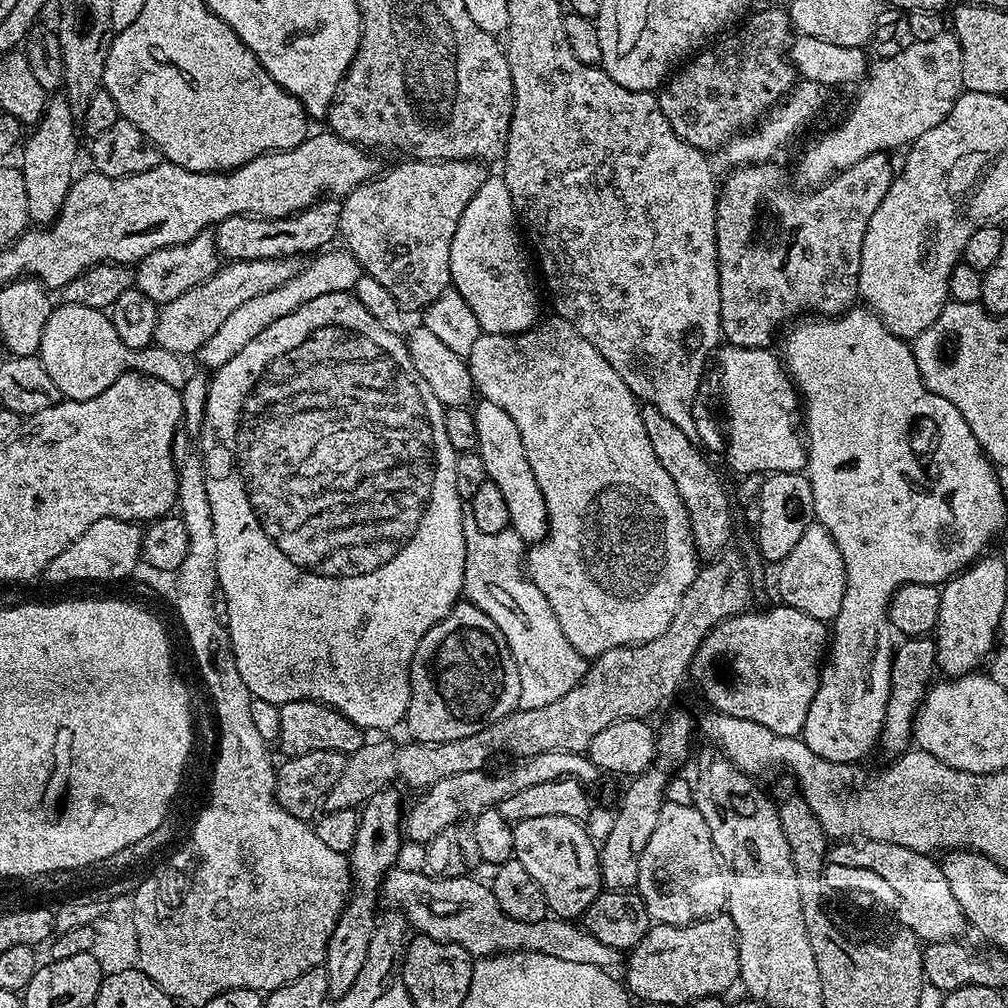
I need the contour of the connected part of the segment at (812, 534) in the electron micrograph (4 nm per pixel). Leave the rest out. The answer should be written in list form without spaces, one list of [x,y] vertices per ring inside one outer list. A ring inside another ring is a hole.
[[[811,523],[808,529],[798,538],[794,550],[779,561],[780,573],[776,576],[776,588],[785,605],[794,610],[802,610],[802,614],[810,614],[810,618],[818,618],[825,622],[836,619],[838,610],[842,610],[842,596],[846,594],[846,566],[842,562],[842,554],[838,554],[838,546],[834,538],[818,523]]]

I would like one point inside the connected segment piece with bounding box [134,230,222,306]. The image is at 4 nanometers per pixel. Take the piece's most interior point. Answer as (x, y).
(166, 273)

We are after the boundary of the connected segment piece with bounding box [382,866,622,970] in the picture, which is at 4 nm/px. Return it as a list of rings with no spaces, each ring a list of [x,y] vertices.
[[[397,867],[384,877],[383,895],[388,896],[389,905],[403,912],[409,925],[417,933],[449,944],[460,944],[473,958],[483,958],[501,950],[523,950],[550,954],[552,958],[563,958],[566,962],[582,962],[585,966],[598,966],[605,970],[622,960],[621,949],[598,942],[587,928],[568,918],[545,918],[527,924],[510,920],[498,906],[491,887],[480,880],[471,880],[465,874],[449,880],[435,880],[423,871],[407,872]]]

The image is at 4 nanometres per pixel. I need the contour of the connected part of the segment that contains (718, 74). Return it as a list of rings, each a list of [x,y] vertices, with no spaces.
[[[781,7],[755,12],[743,21],[744,28],[737,27],[728,34],[733,36],[725,35],[695,53],[659,89],[660,109],[674,134],[705,154],[711,153],[712,145],[728,132],[747,129],[752,121],[793,91],[792,83],[797,83],[796,69],[786,55],[790,44],[788,32],[793,31],[787,11]]]

